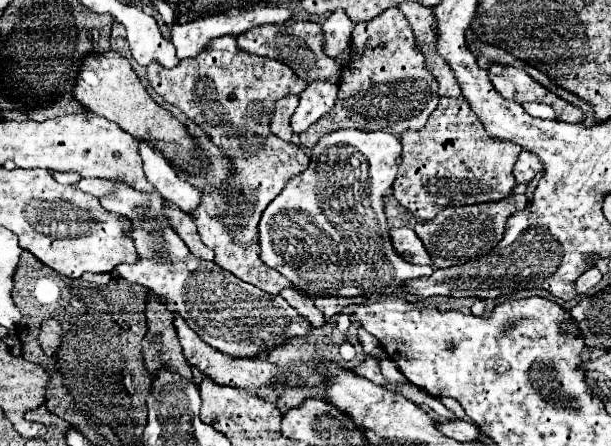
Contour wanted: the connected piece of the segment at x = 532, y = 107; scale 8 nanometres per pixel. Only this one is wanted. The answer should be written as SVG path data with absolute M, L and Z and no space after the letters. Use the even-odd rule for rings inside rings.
M525 102L523 104L525 112L529 112L529 116L535 116L535 118L555 118L555 112L551 106L547 104L537 104L537 102Z

